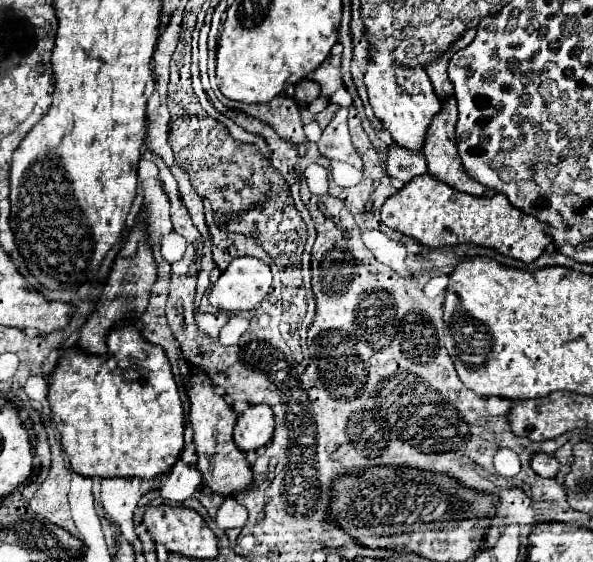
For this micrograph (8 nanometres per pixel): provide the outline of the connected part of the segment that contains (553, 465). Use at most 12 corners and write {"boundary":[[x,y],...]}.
{"boundary":[[535,453],[531,469],[541,477],[557,477],[561,465],[555,457]]}

